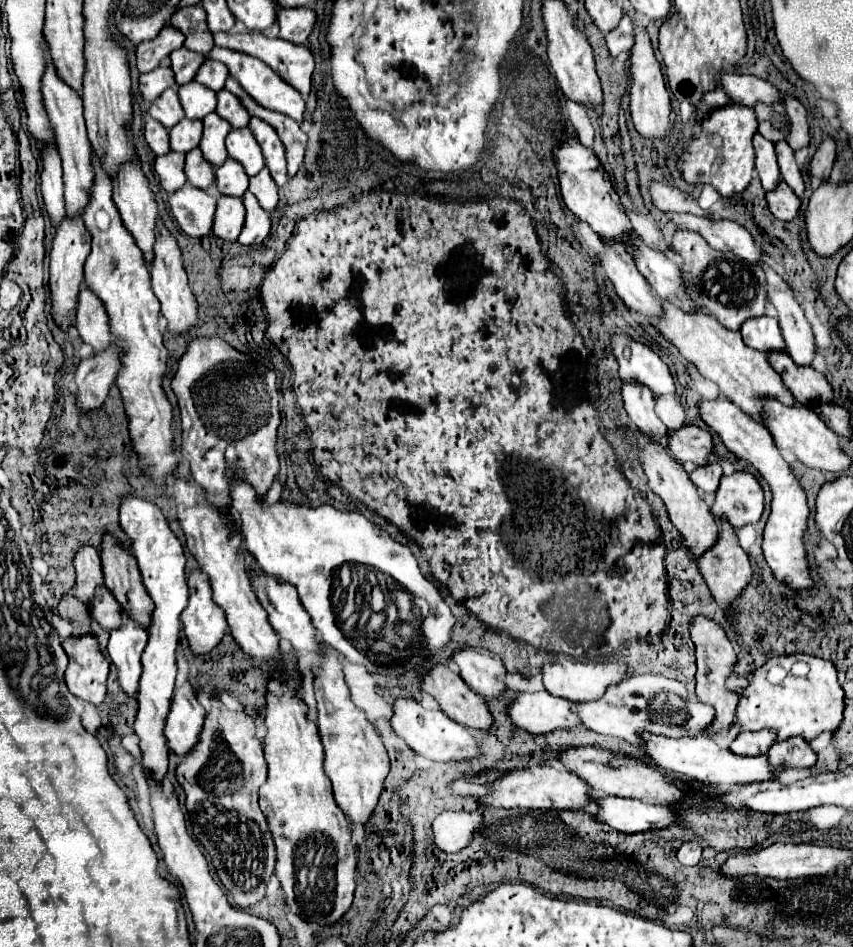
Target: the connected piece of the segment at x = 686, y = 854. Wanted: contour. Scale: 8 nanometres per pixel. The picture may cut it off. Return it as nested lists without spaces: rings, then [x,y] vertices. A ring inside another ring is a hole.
[[[687,841],[679,847],[677,851],[677,859],[683,863],[683,865],[697,865],[701,861],[701,853],[703,853],[703,847],[697,843],[697,841]]]

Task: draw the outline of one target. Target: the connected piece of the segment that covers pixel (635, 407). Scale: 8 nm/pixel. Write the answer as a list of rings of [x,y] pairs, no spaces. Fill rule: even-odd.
[[[621,381],[621,397],[625,403],[625,411],[629,413],[633,425],[653,441],[665,445],[665,437],[669,429],[659,421],[653,407],[653,393],[649,393],[647,387],[641,387],[641,383],[629,383]]]

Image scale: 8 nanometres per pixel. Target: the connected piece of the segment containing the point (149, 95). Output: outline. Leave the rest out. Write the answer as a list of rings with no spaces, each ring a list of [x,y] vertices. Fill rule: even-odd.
[[[161,65],[155,71],[149,71],[149,73],[141,75],[141,79],[139,79],[139,91],[143,93],[143,97],[147,101],[157,99],[169,87],[175,87],[173,69],[169,65]]]

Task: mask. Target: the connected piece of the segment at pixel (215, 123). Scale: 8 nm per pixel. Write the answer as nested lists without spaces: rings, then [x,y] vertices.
[[[209,113],[203,119],[203,125],[205,125],[205,129],[203,129],[203,139],[199,143],[199,149],[203,151],[203,155],[209,163],[219,167],[229,157],[227,149],[225,149],[225,137],[231,131],[231,127],[217,113]]]

